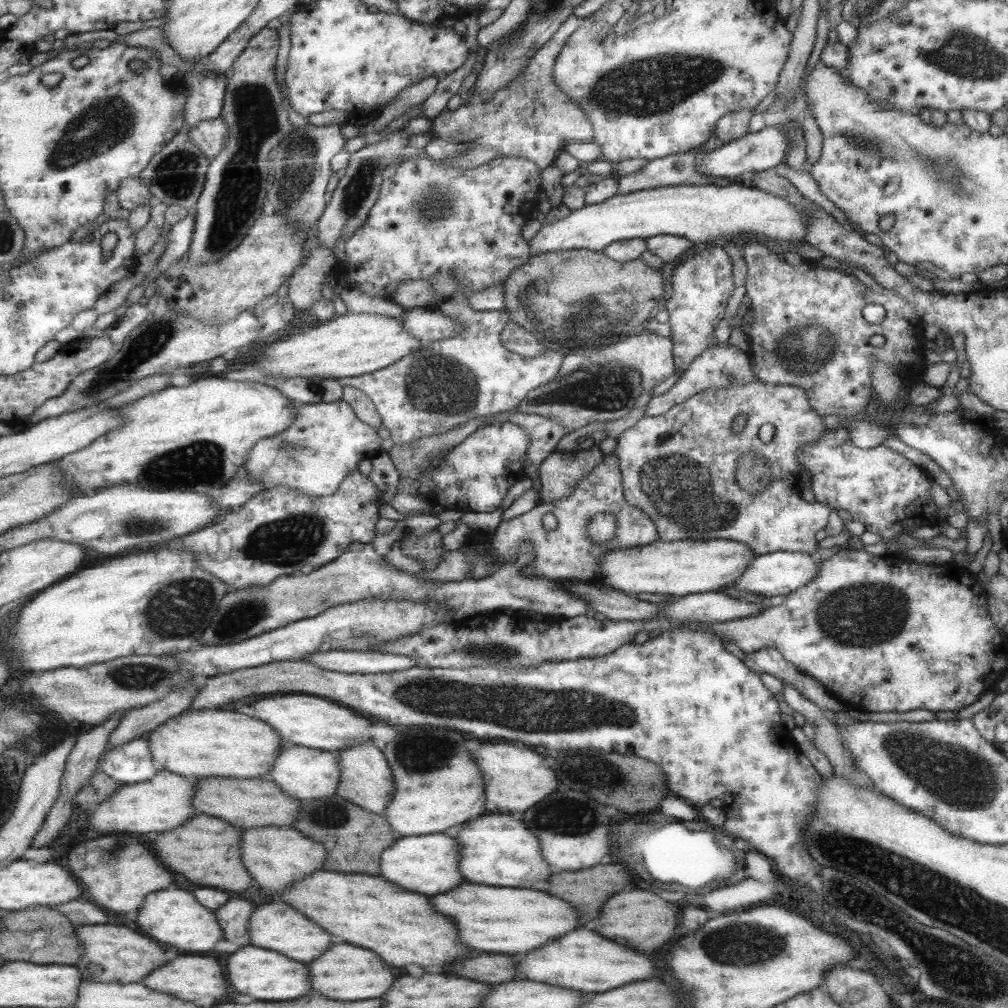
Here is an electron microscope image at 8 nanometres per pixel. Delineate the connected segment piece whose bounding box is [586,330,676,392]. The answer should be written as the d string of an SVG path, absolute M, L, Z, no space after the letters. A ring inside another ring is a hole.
M648 330L638 333L638 336L630 336L630 338L622 340L622 342L607 345L600 349L598 354L586 358L587 364L594 363L604 365L614 361L620 361L620 364L636 369L636 371L640 371L644 392L652 390L654 386L660 384L669 376L672 376L676 368L676 365L674 365L672 339L654 334L654 332Z

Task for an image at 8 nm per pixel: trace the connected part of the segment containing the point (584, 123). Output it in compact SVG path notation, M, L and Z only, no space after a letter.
M573 15L555 38L534 56L525 73L500 89L492 99L486 100L472 92L470 103L463 103L456 111L444 110L433 121L429 131L433 142L446 139L476 143L497 149L504 156L532 159L542 170L552 166L562 150L566 150L571 143L593 142L594 126L590 118L561 89L554 77L558 57L578 31L580 23L578 16Z

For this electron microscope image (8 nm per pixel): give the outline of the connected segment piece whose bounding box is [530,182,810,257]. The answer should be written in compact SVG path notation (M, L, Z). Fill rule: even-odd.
M730 182L727 186L717 186L714 183L702 185L660 186L648 188L630 194L617 194L608 200L595 205L584 205L564 219L543 224L539 233L530 241L533 256L552 251L565 251L572 249L588 249L602 251L609 244L618 240L633 238L648 238L656 235L683 236L695 243L720 243L733 236L760 236L762 240L789 240L798 242L806 238L810 215L800 213L796 205L792 205L786 197L778 197L758 187L746 187L742 184Z

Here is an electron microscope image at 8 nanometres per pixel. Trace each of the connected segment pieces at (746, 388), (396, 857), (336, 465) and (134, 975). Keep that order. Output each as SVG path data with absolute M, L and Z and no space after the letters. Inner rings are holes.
M760 379L756 381L748 381L748 383L732 383L732 385L726 385L722 388L708 388L704 391L694 393L694 395L688 397L686 401L674 405L668 412L661 415L648 416L644 415L633 427L628 428L625 432L616 438L617 445L614 450L618 455L618 461L620 461L620 467L622 470L623 489L625 490L625 497L627 502L634 505L635 508L646 512L647 516L656 524L658 529L659 538L664 542L671 542L672 540L692 539L692 540L710 540L710 539L724 539L724 540L736 540L736 543L744 544L749 547L756 555L767 554L770 552L798 552L806 555L812 555L816 551L818 540L816 540L816 533L818 530L824 529L829 522L829 517L832 508L827 504L820 502L807 502L802 496L802 485L800 478L800 471L798 471L798 461L796 461L796 452L802 444L814 444L818 438L822 438L824 430L823 417L818 416L814 410L812 410L812 404L808 400L808 394L798 388L795 385L786 384L768 384L762 382ZM742 414L746 415L746 425L744 429L736 434L732 431L732 422L734 418ZM772 423L775 426L775 434L773 439L769 443L764 443L758 437L758 430L762 424ZM746 454L754 454L754 456L760 456L760 458L766 458L768 464L770 464L770 472L772 472L771 482L761 492L757 494L749 494L742 490L741 486L737 482L736 468L738 468L738 458L746 456Z
M424 834L401 838L384 852L381 876L408 890L436 896L450 892L456 886L468 882L464 880L466 876L462 872L462 857L464 857L464 846L460 848L458 840L446 834Z
M344 400L332 403L304 404L297 403L298 417L294 424L286 431L266 437L258 441L254 452L248 457L248 464L245 472L252 476L254 481L259 481L264 489L279 488L279 486L289 486L303 496L333 496L347 481L348 477L362 464L362 460L374 458L382 454L382 444L384 438L378 434L378 428L360 420L352 404Z
M88 924L88 926L78 928L78 938L86 946L86 954L82 956L82 962L78 964L86 980L90 980L92 976L92 980L98 980L98 982L140 983L140 980L144 980L148 974L168 964L166 948L160 942L128 926ZM90 962L92 962L92 970L90 970Z

